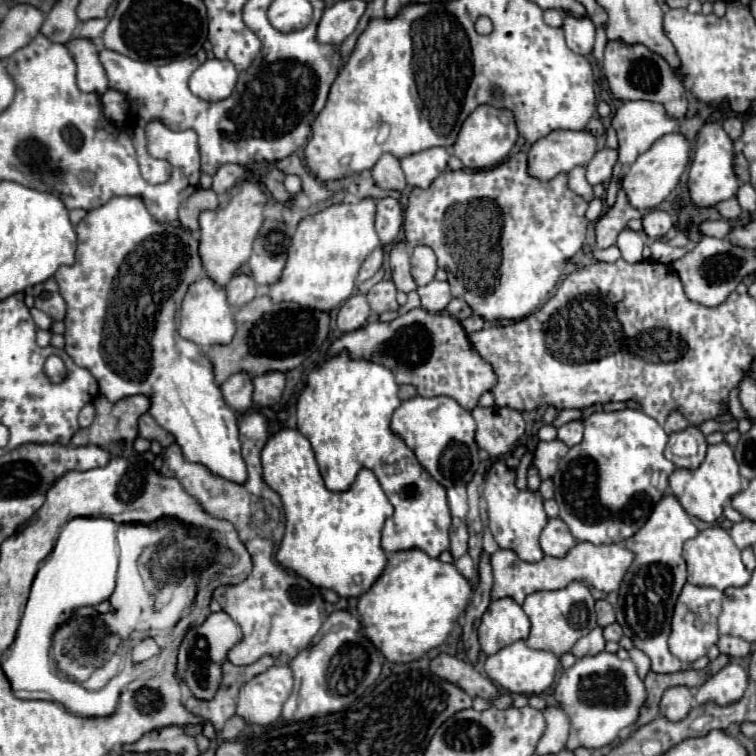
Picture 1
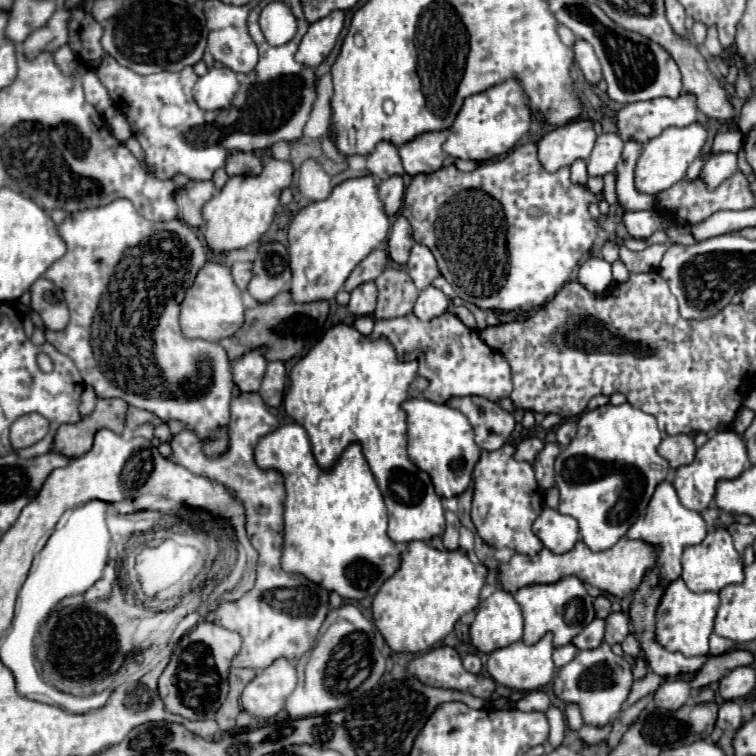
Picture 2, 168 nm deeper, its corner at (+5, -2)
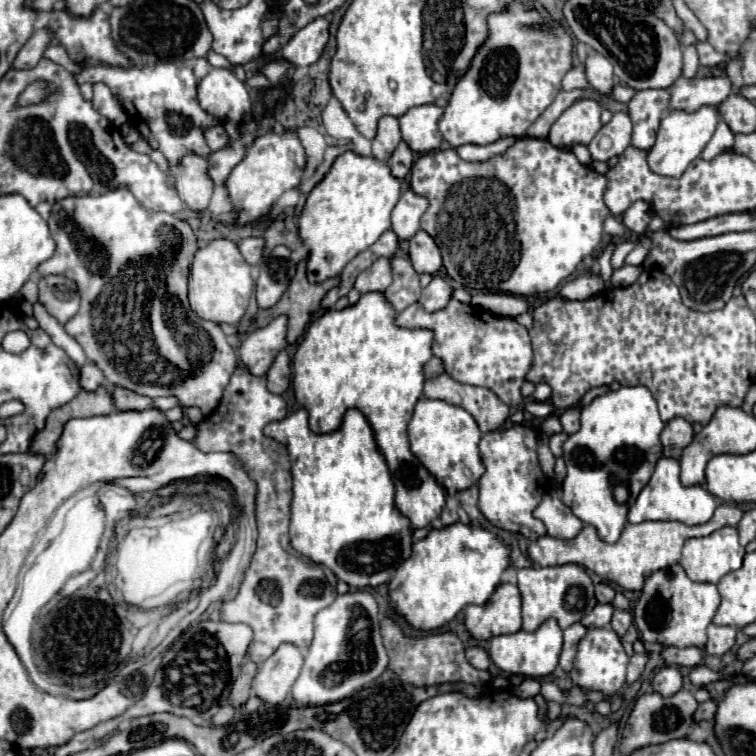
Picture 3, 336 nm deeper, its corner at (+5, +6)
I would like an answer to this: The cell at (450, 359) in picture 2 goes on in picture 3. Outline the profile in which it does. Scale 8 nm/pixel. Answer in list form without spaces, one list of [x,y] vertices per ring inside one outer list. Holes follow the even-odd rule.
[[[454,298],[448,302],[446,308],[432,314],[424,312],[420,304],[410,304],[394,320],[396,326],[402,328],[432,330],[432,354],[444,362],[446,374],[452,376],[456,382],[488,388],[512,408],[522,404],[520,386],[524,384],[524,376],[532,364],[532,348],[528,330],[518,322],[492,316],[490,312],[484,312],[484,308],[476,310],[474,306],[460,304]]]

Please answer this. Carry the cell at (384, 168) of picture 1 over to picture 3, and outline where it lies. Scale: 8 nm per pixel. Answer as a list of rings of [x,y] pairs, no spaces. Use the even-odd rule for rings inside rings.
[[[384,116],[378,122],[378,134],[372,140],[372,154],[380,162],[388,162],[392,152],[396,150],[396,144],[400,144],[400,128],[398,128],[398,118],[394,116]]]

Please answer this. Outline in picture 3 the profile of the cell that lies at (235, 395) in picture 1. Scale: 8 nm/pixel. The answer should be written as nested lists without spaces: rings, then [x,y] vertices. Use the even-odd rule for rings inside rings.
[[[278,316],[268,326],[250,332],[242,340],[238,358],[252,376],[264,376],[282,348],[286,348],[286,318]]]

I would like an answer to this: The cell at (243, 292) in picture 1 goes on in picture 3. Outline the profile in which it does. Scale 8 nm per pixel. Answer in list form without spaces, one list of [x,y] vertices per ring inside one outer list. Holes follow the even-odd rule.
[[[246,238],[238,244],[244,260],[250,264],[250,266],[256,266],[260,256],[262,256],[262,250],[264,250],[264,240],[262,238]]]

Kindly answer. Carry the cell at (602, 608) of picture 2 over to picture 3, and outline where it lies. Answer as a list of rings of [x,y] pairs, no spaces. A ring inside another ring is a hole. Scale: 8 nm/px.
[[[602,582],[602,584],[596,586],[596,600],[600,604],[612,604],[614,602],[614,596],[616,596],[616,590],[610,584]]]

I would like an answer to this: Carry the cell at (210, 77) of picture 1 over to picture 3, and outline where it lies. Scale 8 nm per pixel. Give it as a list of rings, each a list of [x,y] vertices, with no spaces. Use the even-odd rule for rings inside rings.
[[[212,68],[200,82],[198,82],[198,102],[200,106],[208,112],[208,114],[214,114],[214,116],[224,116],[226,122],[224,122],[224,128],[230,136],[230,144],[224,148],[224,150],[218,150],[214,152],[210,158],[208,158],[208,174],[210,178],[214,180],[216,186],[222,186],[224,180],[228,178],[230,170],[244,158],[248,146],[250,146],[250,136],[256,132],[256,120],[254,120],[254,110],[252,110],[252,98],[250,98],[250,92],[246,88],[244,82],[240,82],[234,72],[226,70],[226,68]]]

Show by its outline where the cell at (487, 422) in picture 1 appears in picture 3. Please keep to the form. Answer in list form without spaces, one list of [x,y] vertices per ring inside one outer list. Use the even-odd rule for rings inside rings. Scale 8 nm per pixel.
[[[440,374],[438,378],[428,380],[424,386],[424,396],[464,408],[472,414],[480,432],[484,434],[502,428],[506,418],[510,416],[508,406],[500,402],[494,392],[480,386],[460,384],[452,380],[448,374]]]

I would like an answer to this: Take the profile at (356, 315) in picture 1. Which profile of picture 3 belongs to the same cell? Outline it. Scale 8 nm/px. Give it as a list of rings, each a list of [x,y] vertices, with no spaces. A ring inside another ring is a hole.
[[[380,258],[376,260],[370,268],[366,268],[364,272],[360,272],[360,276],[356,278],[354,288],[360,294],[368,294],[368,292],[384,292],[392,282],[392,270],[390,270],[390,260]]]

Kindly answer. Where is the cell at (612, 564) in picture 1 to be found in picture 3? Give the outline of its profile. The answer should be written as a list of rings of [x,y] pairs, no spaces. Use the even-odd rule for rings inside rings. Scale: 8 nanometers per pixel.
[[[720,504],[714,512],[714,516],[706,522],[706,524],[700,524],[700,526],[686,526],[682,522],[640,522],[640,524],[626,524],[622,534],[620,534],[620,540],[616,544],[604,544],[598,536],[596,536],[596,530],[594,526],[584,526],[580,530],[580,534],[572,540],[560,540],[560,538],[552,538],[552,536],[542,536],[534,542],[530,542],[528,546],[528,558],[538,564],[538,566],[562,566],[562,564],[580,564],[580,566],[586,566],[588,570],[596,572],[598,576],[602,576],[606,582],[616,582],[620,588],[624,590],[640,590],[644,586],[644,580],[648,576],[652,576],[652,572],[660,570],[660,568],[666,568],[668,564],[676,564],[680,560],[680,550],[684,546],[684,540],[688,538],[696,538],[696,536],[708,536],[712,534],[714,530],[722,528],[722,526],[736,526],[742,518],[742,510],[734,504]]]

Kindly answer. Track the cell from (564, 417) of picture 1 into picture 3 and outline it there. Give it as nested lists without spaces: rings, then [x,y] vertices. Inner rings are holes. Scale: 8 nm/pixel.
[[[530,401],[526,403],[525,409],[535,417],[548,418],[554,414],[554,406],[550,402]]]

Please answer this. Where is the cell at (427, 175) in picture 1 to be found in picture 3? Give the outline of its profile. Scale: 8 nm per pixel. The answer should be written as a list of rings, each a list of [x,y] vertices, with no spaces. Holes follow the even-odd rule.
[[[434,104],[410,108],[404,116],[400,116],[400,132],[402,140],[418,154],[438,150],[442,144],[442,136],[438,130],[438,122],[444,110]]]

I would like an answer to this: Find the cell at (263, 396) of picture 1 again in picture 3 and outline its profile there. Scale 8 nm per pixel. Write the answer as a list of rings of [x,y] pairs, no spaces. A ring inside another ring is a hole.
[[[280,350],[274,364],[270,366],[268,374],[268,390],[276,392],[276,394],[284,394],[286,388],[290,386],[290,358],[286,354],[286,350]]]

